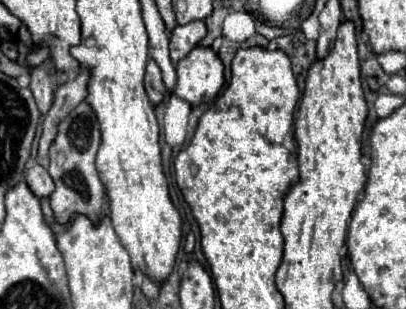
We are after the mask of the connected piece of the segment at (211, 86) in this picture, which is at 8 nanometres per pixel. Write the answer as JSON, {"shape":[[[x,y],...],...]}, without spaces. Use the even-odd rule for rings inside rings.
{"shape":[[[195,46],[177,64],[177,86],[173,94],[191,106],[211,102],[225,84],[225,66],[209,46]]]}

